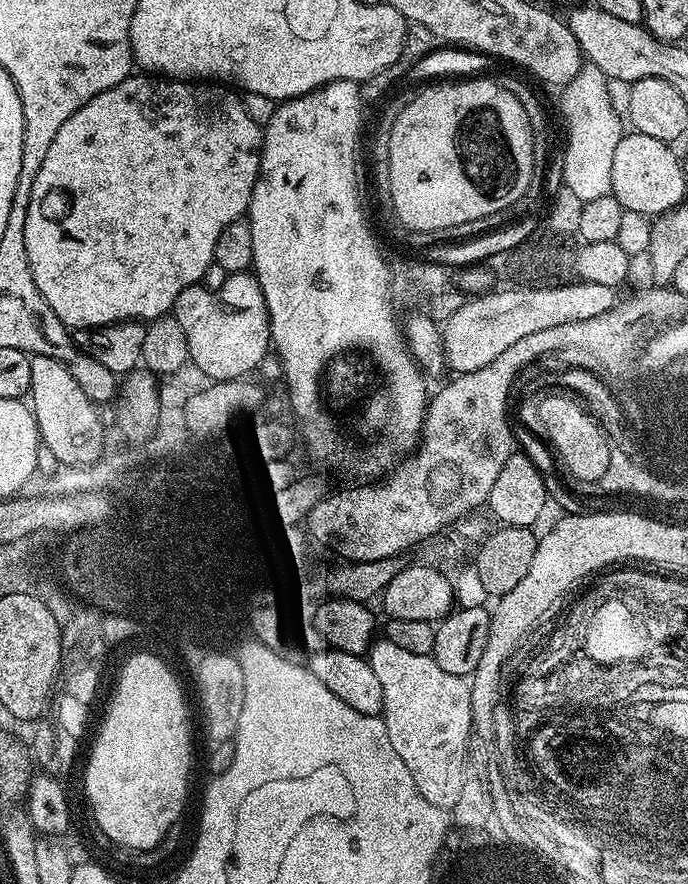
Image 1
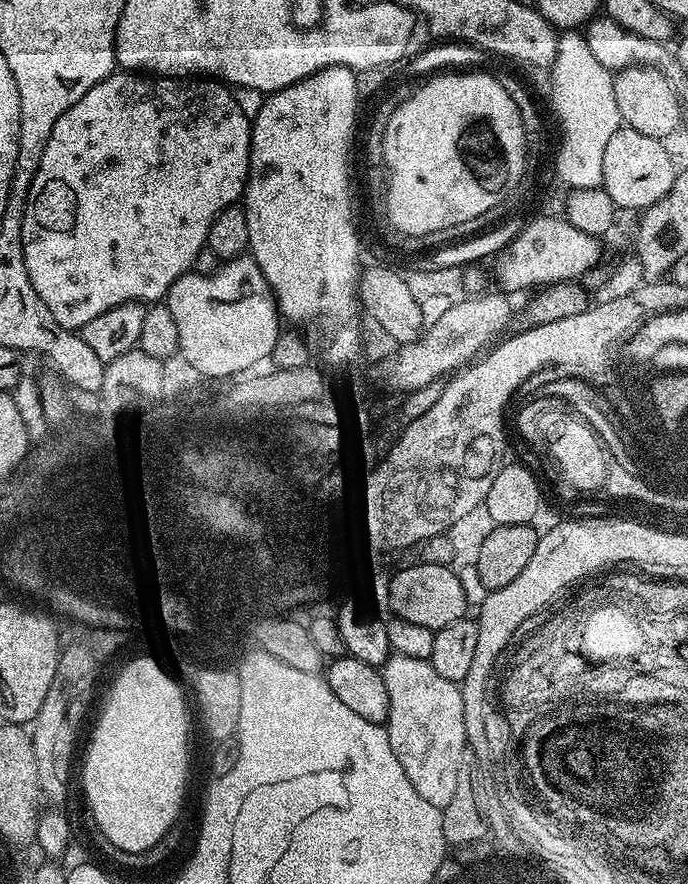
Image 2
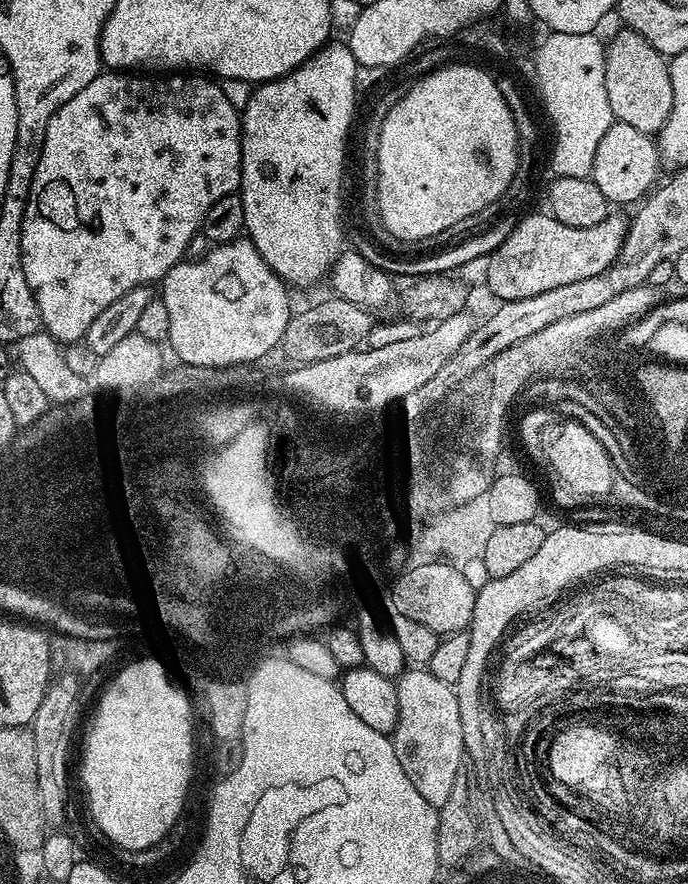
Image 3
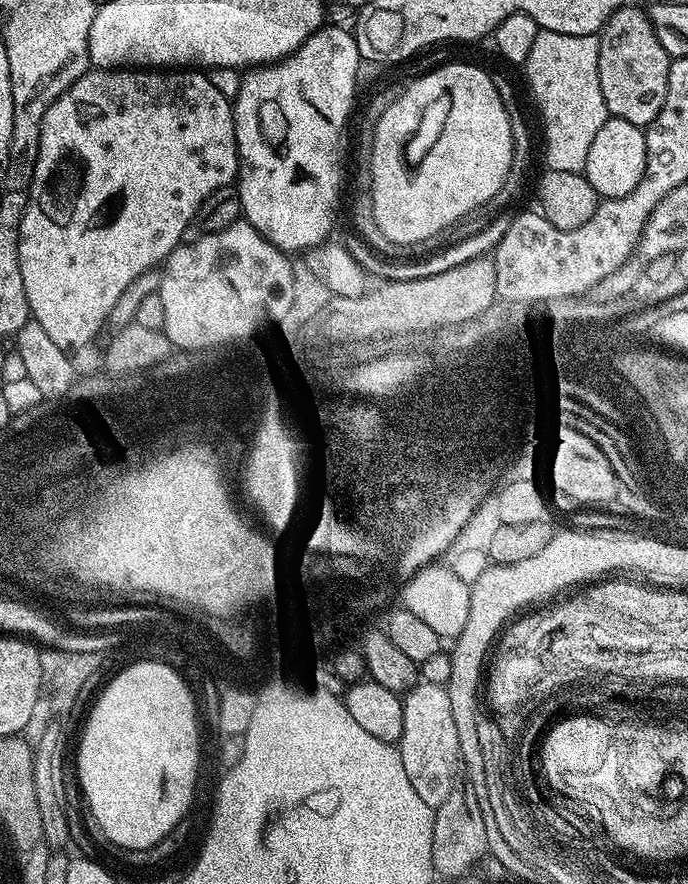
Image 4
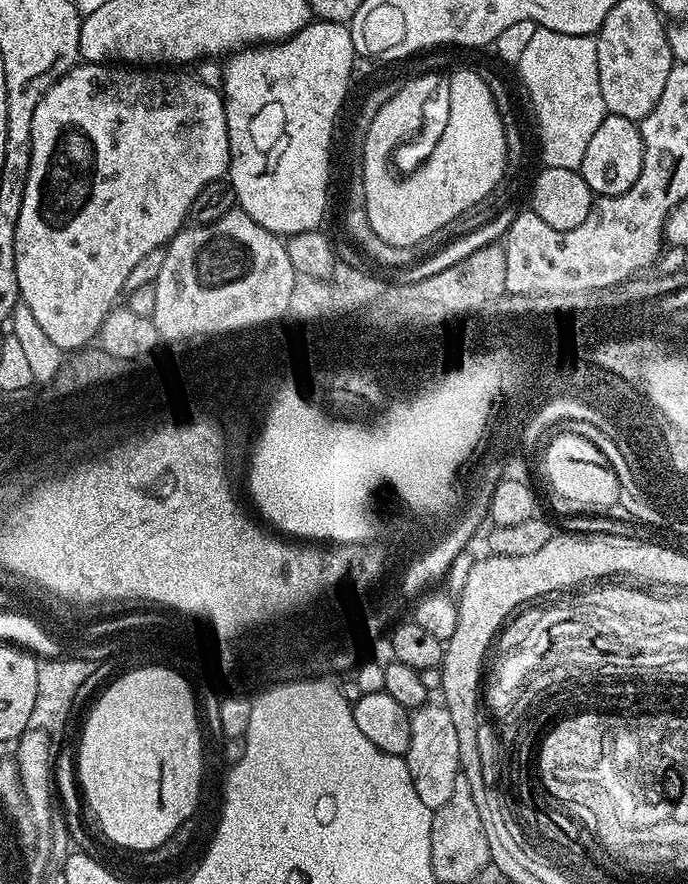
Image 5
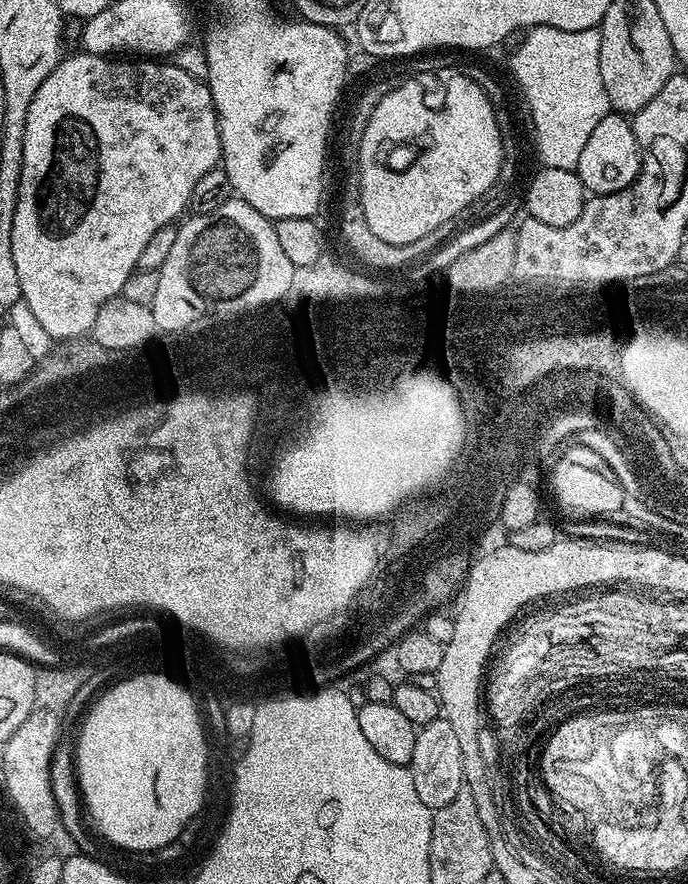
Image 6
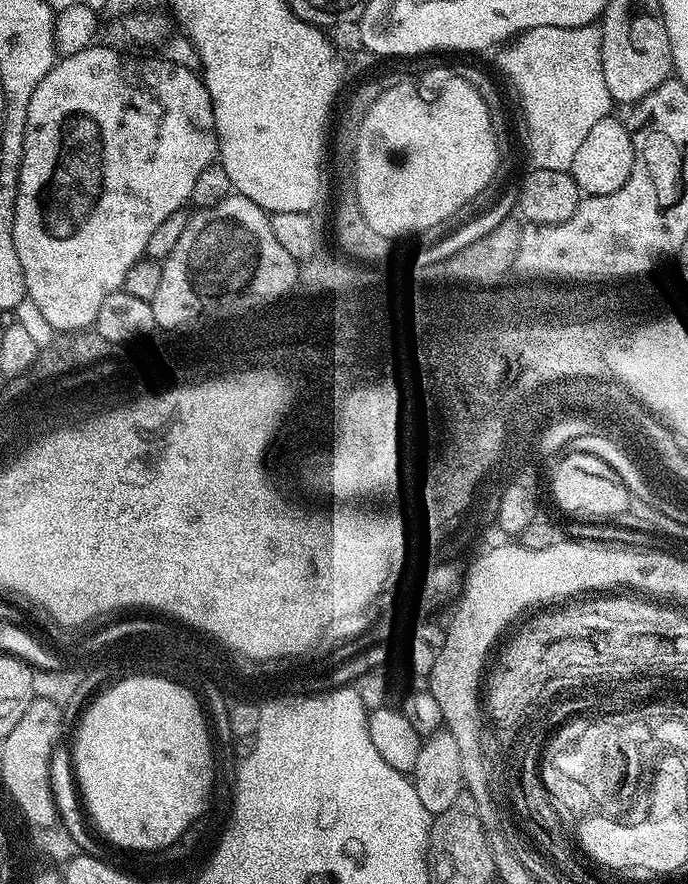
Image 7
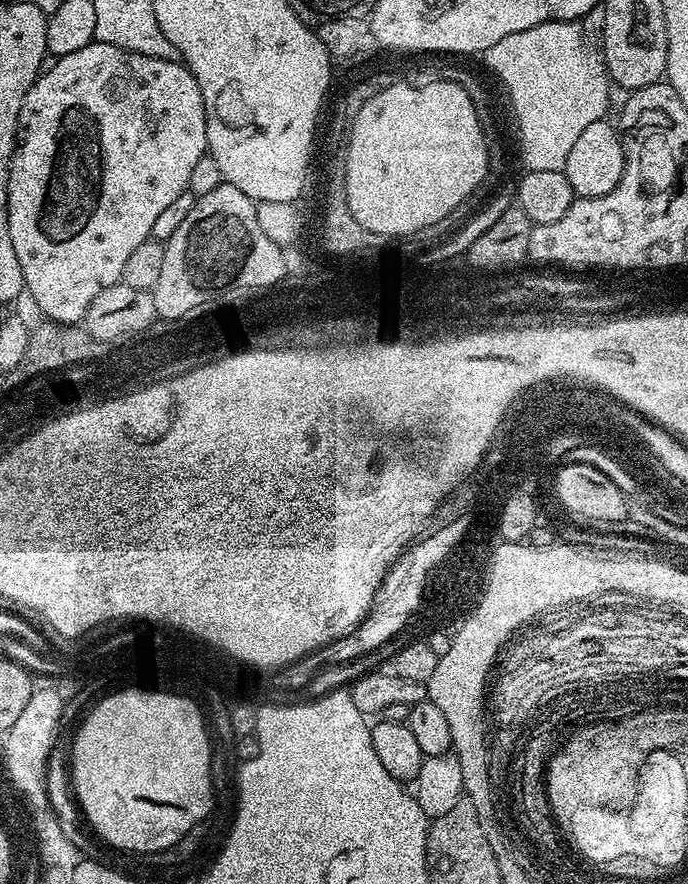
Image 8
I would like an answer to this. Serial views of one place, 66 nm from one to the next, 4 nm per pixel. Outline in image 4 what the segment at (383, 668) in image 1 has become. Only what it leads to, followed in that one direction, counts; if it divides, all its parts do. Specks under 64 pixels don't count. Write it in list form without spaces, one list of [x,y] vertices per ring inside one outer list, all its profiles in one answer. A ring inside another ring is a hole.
[[[421,682],[403,697],[403,702],[404,722],[398,745],[402,766],[406,766],[410,786],[414,786],[418,798],[435,810],[450,798],[454,778],[462,764],[458,726],[454,726],[454,710],[450,708],[448,689]]]

